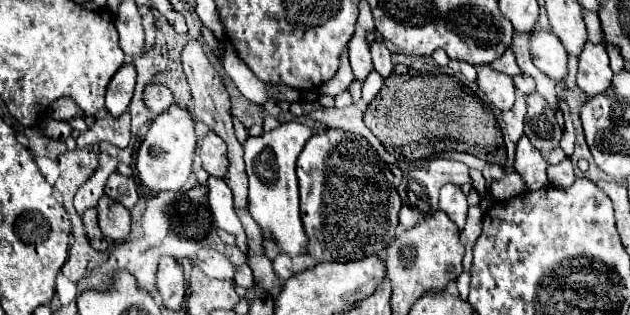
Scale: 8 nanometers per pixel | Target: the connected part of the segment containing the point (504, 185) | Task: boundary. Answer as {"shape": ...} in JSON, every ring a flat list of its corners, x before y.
{"shape":[[505,173,501,179,493,179,493,185,491,185,491,195,497,201,517,197,525,191,527,191,527,185,519,173]]}

